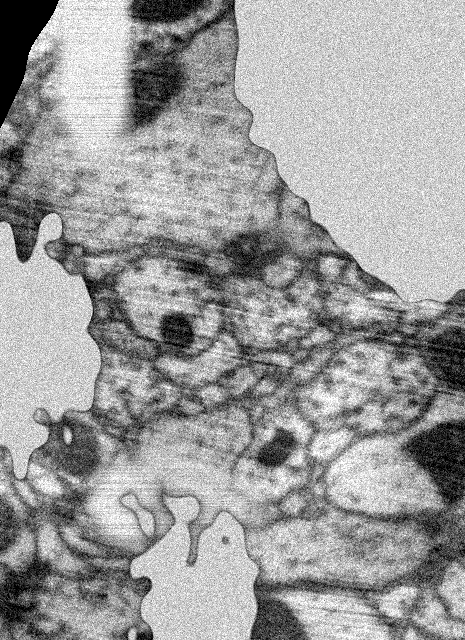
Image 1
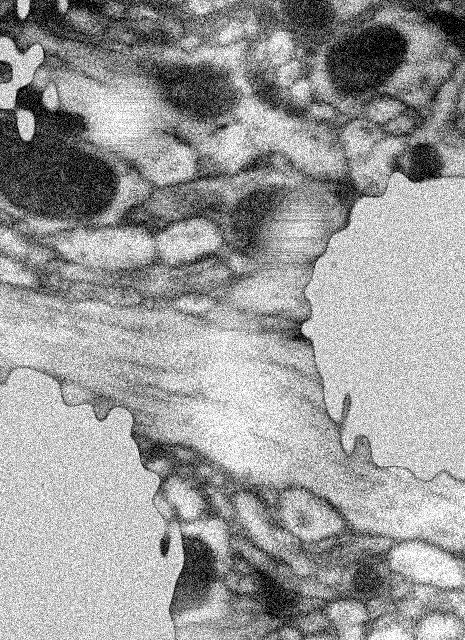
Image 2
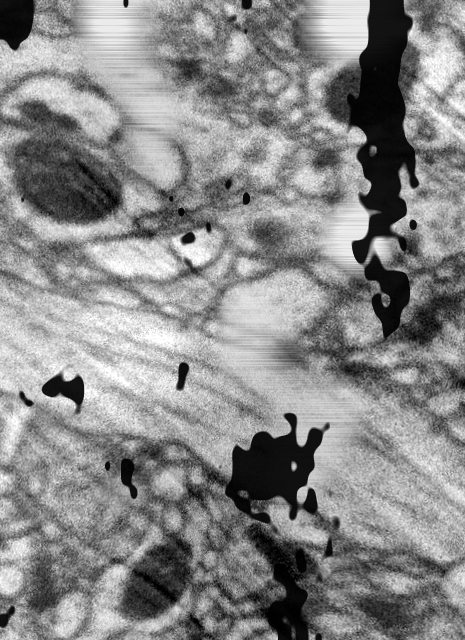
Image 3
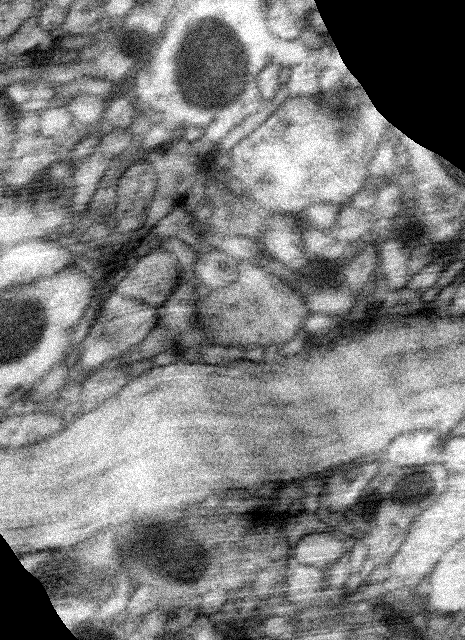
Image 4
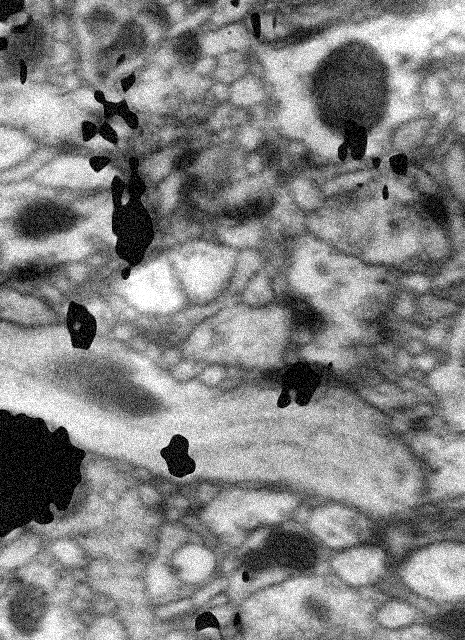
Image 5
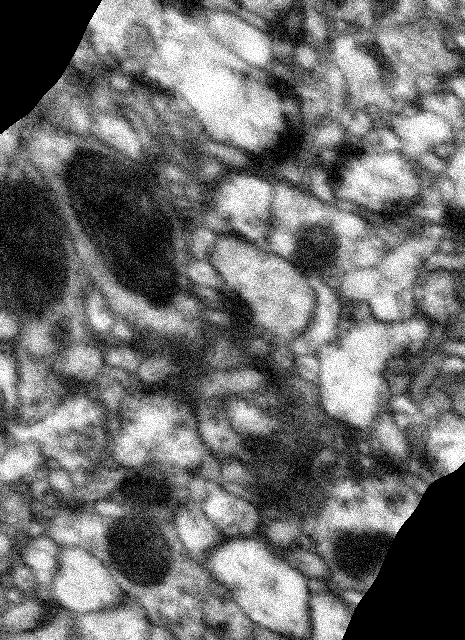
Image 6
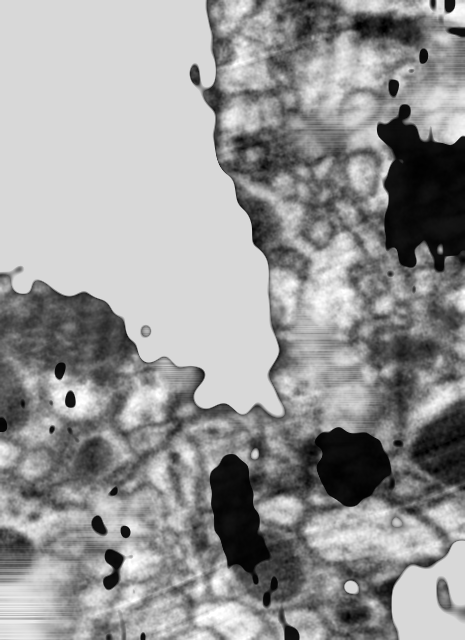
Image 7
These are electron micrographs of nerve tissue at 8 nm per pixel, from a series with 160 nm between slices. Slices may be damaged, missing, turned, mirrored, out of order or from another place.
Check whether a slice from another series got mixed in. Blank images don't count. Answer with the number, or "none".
1

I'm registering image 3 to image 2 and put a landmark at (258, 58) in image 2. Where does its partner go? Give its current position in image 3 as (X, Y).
(258, 77)

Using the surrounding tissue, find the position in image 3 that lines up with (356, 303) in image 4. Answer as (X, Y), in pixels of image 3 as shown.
(356, 354)

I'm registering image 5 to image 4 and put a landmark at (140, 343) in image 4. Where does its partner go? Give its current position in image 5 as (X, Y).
(150, 317)

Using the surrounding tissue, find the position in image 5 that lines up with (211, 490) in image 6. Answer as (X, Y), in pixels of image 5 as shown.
(324, 522)

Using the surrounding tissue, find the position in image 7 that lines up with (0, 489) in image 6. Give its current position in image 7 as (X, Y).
(143, 600)

